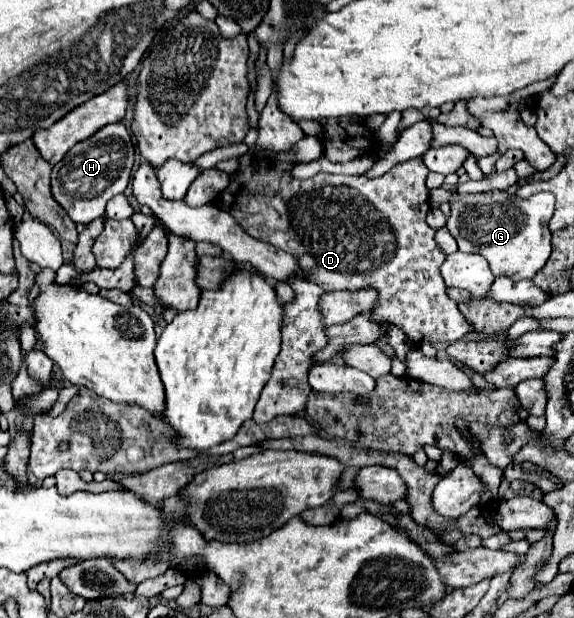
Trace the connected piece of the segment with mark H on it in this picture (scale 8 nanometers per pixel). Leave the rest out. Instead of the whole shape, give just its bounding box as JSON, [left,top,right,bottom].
[53,121,135,223]

